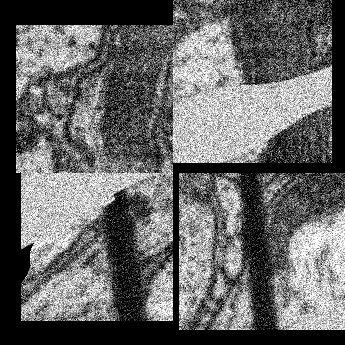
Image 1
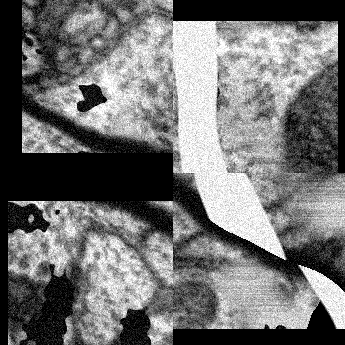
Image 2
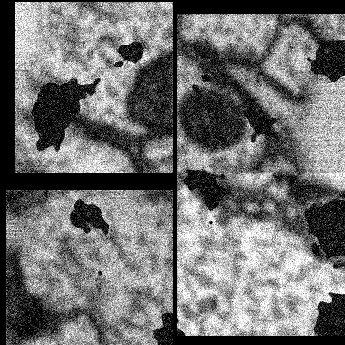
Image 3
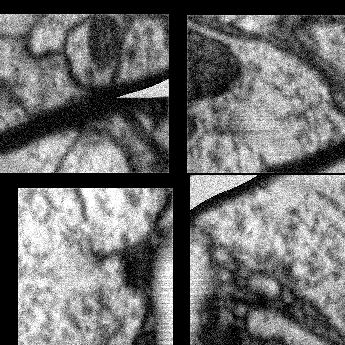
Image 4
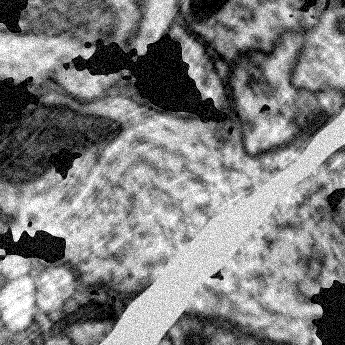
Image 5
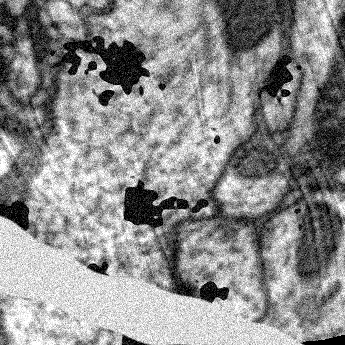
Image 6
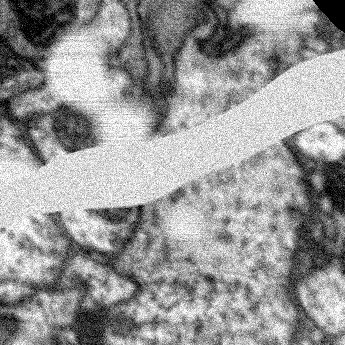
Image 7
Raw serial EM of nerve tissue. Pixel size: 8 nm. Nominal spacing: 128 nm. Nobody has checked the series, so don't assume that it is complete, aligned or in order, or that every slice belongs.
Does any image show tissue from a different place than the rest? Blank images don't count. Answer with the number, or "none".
1

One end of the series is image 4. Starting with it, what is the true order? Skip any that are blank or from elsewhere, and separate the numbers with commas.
4, 3, 2, 6, 5, 7

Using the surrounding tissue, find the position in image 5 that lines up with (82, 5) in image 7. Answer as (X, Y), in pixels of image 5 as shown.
(54, 44)

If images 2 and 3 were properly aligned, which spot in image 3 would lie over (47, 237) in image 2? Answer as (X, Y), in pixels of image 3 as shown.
(47, 279)

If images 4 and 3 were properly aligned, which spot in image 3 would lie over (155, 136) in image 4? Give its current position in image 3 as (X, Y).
(191, 69)

